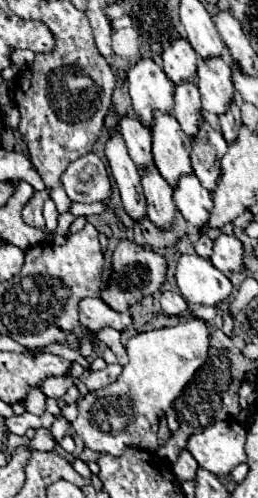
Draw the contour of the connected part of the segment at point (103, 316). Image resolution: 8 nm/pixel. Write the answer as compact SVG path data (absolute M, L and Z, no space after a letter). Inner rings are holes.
M83 298L79 302L79 322L87 328L93 328L93 330L99 330L103 326L111 326L111 328L123 332L133 320L129 314L119 314L119 312L111 310L99 298Z

